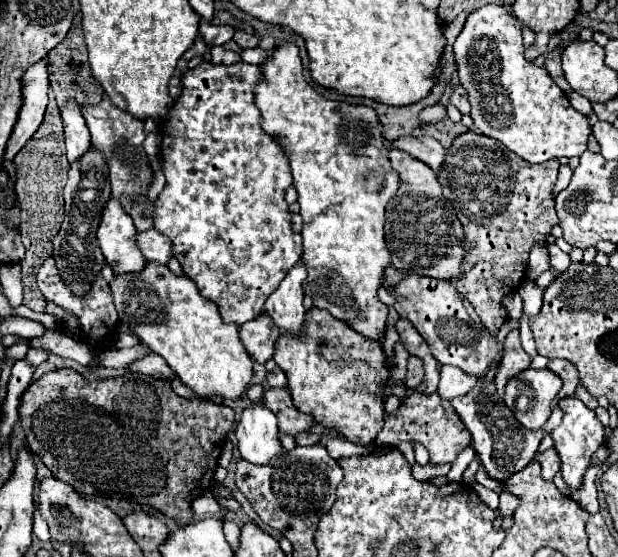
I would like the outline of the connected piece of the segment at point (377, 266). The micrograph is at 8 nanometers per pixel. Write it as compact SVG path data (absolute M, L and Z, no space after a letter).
M284 42L280 46L276 46L270 56L260 64L260 70L262 70L262 80L254 86L254 104L256 108L260 110L260 116L262 116L262 130L276 138L290 162L290 170L292 170L292 178L294 178L294 188L298 192L298 204L300 204L300 216L304 220L304 226L302 226L302 242L304 242L304 252L302 252L302 264L306 266L306 280L304 280L304 294L312 296L314 300L314 306L316 308L324 308L328 310L334 318L350 324L350 328L354 328L358 334L366 336L366 338L372 338L376 342L382 342L384 338L384 326L386 326L386 316L388 316L388 306L382 304L378 300L378 288L382 286L382 276L384 276L384 268L390 266L388 262L388 250L386 250L386 242L384 242L384 208L386 208L386 202L394 196L394 190L398 190L398 174L394 174L394 170L388 166L390 162L386 162L386 152L390 150L388 148L388 142L382 138L382 124L378 122L376 114L372 108L368 106L352 106L352 104L346 104L346 102L336 102L336 100L326 100L324 96L320 96L316 90L310 88L310 84L304 80L302 76L302 62L300 62L300 56L298 56L298 46L296 44L290 44L290 42Z

